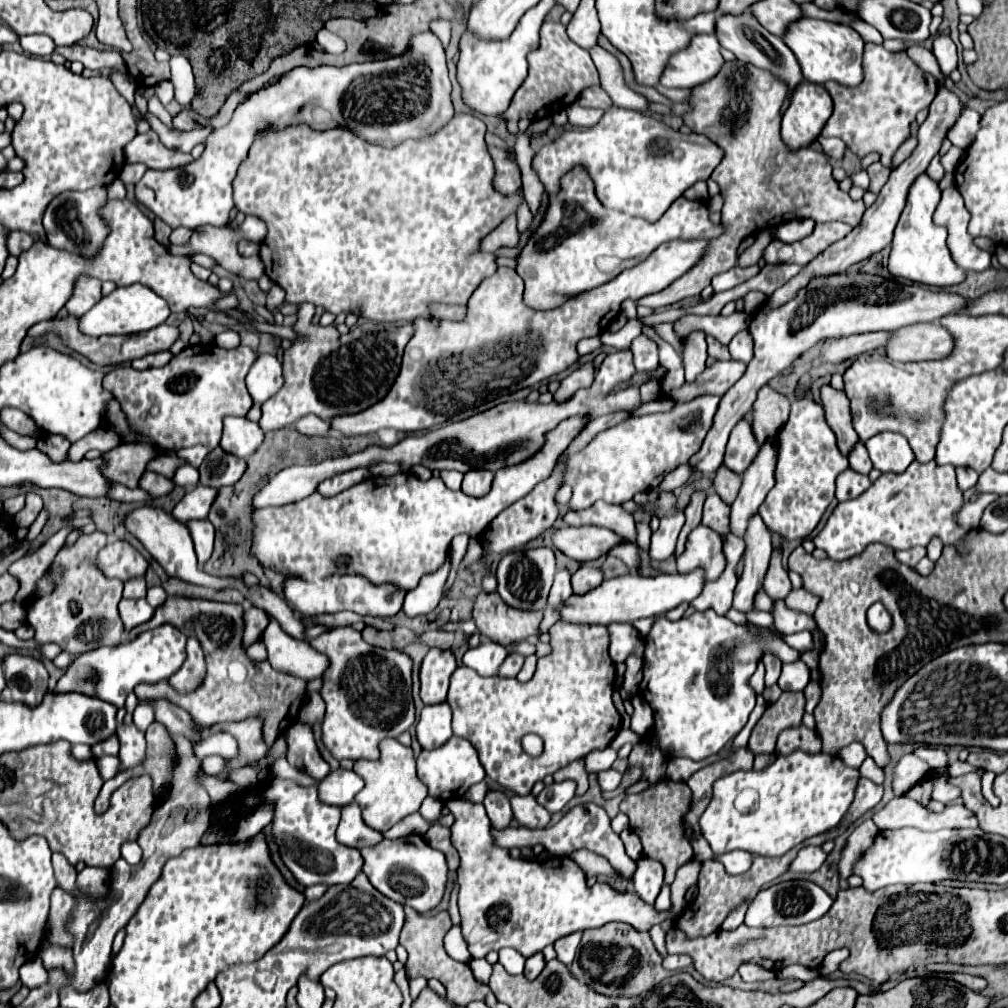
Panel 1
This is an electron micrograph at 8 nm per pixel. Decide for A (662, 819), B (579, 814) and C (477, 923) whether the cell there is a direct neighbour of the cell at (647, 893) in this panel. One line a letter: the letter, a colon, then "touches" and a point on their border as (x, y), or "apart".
A: touches (658, 862)
B: touches (633, 872)
C: touches (640, 897)

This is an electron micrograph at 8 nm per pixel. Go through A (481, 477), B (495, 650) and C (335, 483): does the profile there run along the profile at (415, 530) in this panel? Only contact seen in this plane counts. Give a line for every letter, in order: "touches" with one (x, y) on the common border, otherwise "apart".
A: touches (482, 495)
B: apart
C: touches (341, 490)

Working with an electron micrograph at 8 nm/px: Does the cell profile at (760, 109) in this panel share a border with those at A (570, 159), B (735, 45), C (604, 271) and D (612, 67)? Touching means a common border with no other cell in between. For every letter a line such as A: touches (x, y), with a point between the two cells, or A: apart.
A: touches (716, 144)
B: touches (766, 70)
C: touches (722, 233)
D: apart

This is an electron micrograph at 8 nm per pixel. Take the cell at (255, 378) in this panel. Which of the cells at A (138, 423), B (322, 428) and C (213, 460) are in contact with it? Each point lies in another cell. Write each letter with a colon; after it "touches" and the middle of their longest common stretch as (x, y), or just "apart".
A: touches (245, 380)
B: apart
C: apart

